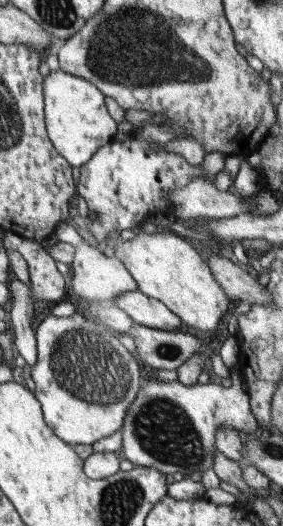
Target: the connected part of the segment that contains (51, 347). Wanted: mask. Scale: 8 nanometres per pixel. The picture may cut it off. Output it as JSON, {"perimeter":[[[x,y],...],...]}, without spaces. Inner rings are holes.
{"perimeter":[[[75,312],[71,317],[45,318],[37,327],[35,341],[38,360],[27,368],[27,375],[35,382],[34,395],[47,425],[72,446],[92,445],[121,430],[142,384],[137,357],[119,342],[117,334]]]}

